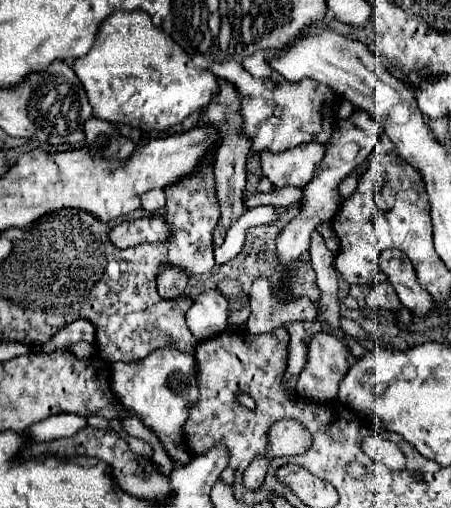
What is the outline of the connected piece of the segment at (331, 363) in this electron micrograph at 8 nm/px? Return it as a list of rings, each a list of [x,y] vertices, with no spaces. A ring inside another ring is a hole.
[[[329,332],[313,334],[309,340],[309,346],[307,346],[307,362],[305,362],[305,368],[303,368],[299,382],[297,382],[299,396],[313,400],[313,402],[337,400],[339,382],[345,378],[345,374],[349,370],[347,356],[349,356],[349,350],[345,348],[345,344],[337,336],[333,336]]]

